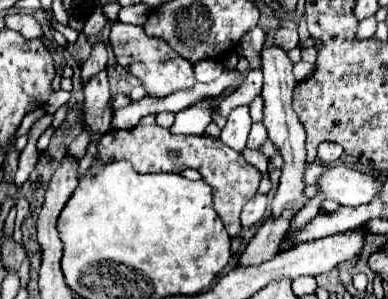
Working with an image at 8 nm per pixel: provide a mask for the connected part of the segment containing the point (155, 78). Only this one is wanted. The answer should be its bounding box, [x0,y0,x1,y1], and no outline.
[110,22,196,98]

